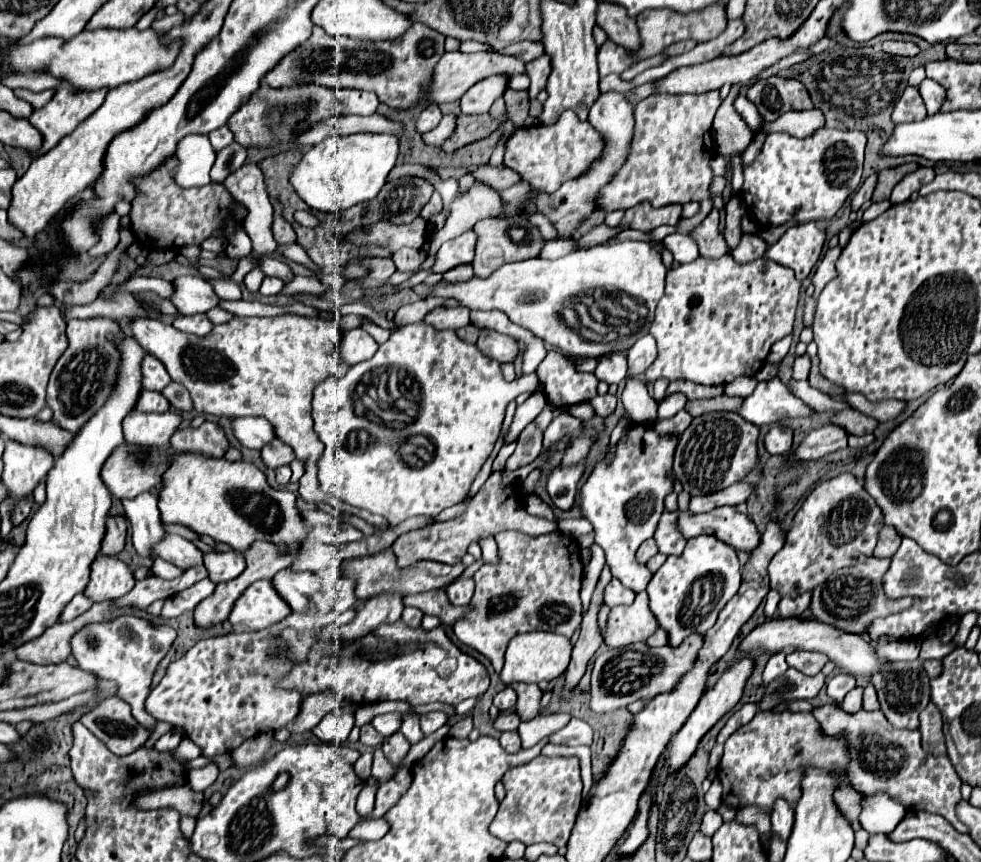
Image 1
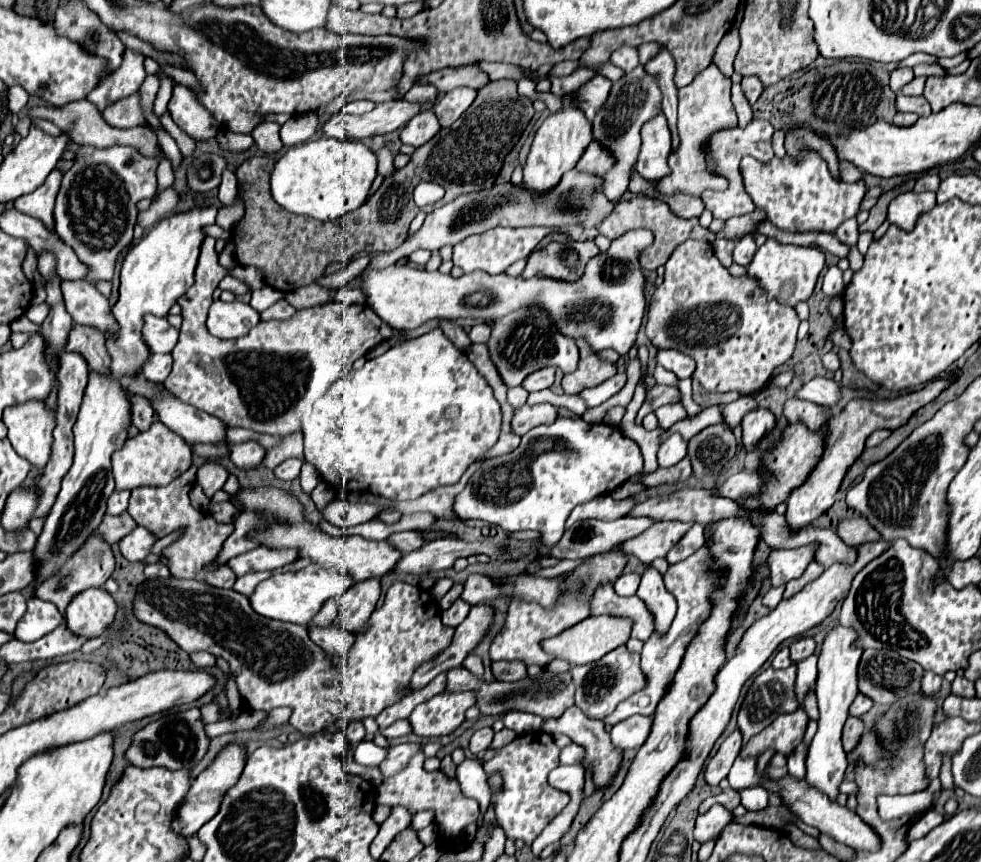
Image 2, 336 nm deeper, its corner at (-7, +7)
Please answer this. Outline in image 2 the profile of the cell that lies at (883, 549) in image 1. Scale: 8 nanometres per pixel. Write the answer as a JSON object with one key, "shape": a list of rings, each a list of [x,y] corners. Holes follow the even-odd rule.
{"shape":[[[863,516],[841,520],[835,526],[835,532],[847,546],[859,546],[863,542],[873,542],[873,540],[881,538],[879,532]]]}

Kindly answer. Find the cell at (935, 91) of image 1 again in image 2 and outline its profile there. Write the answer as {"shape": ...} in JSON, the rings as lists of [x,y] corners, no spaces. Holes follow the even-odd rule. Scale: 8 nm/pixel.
{"shape":[[[897,94],[897,98],[895,98],[895,110],[897,112],[915,112],[917,116],[929,116],[931,114],[931,108],[923,100],[923,96]]]}

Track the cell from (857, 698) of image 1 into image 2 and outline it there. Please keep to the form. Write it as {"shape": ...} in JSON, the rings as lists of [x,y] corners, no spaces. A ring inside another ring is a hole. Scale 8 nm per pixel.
{"shape":[[[849,716],[847,722],[845,722],[845,728],[843,728],[843,748],[845,752],[849,754],[861,740],[861,736],[865,734],[865,726],[859,718],[853,718]]]}

